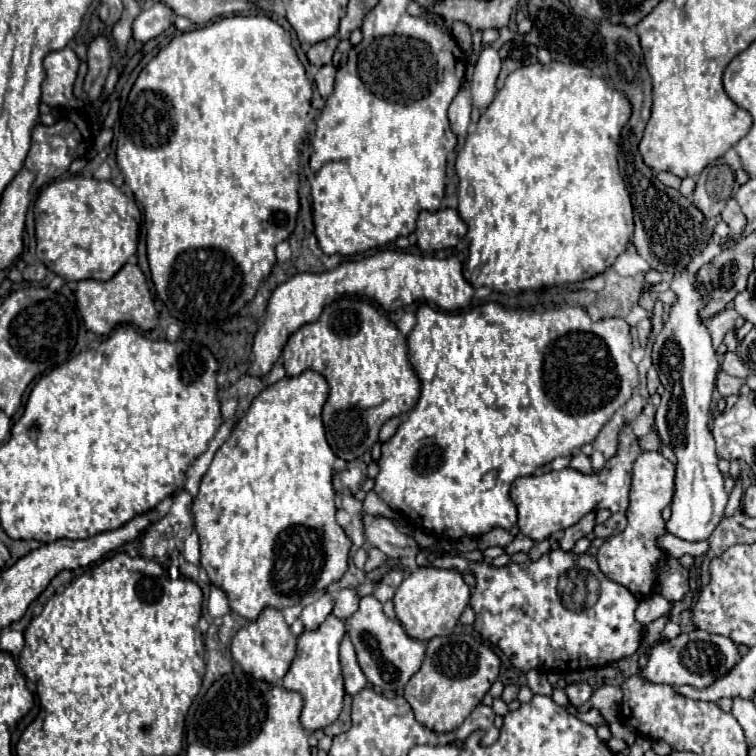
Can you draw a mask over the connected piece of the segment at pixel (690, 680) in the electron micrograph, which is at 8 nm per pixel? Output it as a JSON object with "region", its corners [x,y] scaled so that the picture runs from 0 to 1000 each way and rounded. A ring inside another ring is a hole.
{"region":[[[917,833],[909,839],[898,839],[890,847],[869,849],[856,865],[856,878],[848,886],[848,894],[864,905],[914,905],[919,910],[935,910],[935,905],[943,905],[951,894],[962,892],[972,873],[978,873],[978,860],[964,844],[946,841],[930,833]]]}

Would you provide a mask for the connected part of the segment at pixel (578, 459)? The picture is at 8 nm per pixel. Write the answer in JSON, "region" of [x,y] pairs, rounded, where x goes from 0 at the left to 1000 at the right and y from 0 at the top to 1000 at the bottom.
{"region":[[[761,598],[758,603],[755,603],[755,619],[761,619],[763,624],[769,624],[769,627],[782,627],[784,622],[782,622],[782,608],[779,608],[779,603],[774,603],[771,598]]]}

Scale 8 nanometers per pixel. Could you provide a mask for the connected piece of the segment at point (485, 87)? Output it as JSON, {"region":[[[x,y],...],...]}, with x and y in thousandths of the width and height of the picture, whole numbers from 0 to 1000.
{"region":[[[644,61],[628,87],[628,98],[623,106],[623,122],[626,122],[626,140],[631,140],[636,148],[649,138],[656,126],[656,108],[663,93],[663,77],[655,63]]]}

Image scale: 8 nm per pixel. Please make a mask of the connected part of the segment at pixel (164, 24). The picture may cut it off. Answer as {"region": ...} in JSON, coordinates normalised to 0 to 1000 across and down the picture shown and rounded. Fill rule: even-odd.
{"region":[[[200,5],[197,11],[189,11],[187,19],[176,29],[176,50],[184,56],[197,56],[200,50],[210,48],[226,34],[229,16],[218,5]]]}

